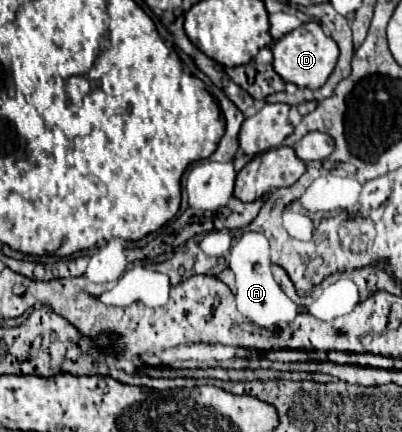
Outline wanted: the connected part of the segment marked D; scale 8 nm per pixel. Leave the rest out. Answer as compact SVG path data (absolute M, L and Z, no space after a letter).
M310 21L300 25L298 29L294 29L292 33L284 35L276 45L272 45L272 53L274 53L274 69L276 73L288 81L294 83L298 87L308 87L308 89L320 89L326 79L330 77L330 73L336 67L338 61L338 45L332 37L326 37L320 23Z

